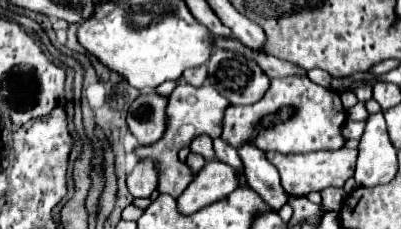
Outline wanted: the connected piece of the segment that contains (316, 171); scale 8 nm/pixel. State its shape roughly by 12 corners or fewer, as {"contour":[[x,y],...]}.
{"contour":[[357,150],[265,152],[289,196],[343,186]]}

